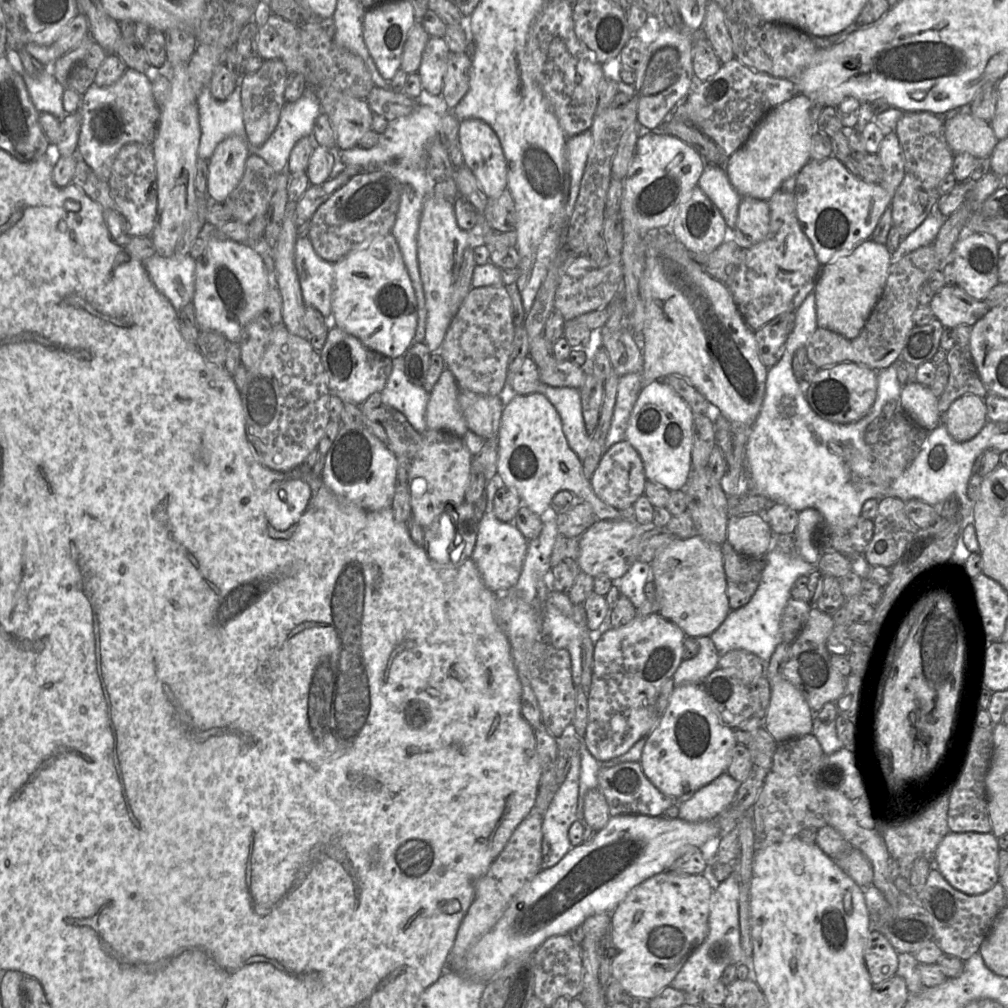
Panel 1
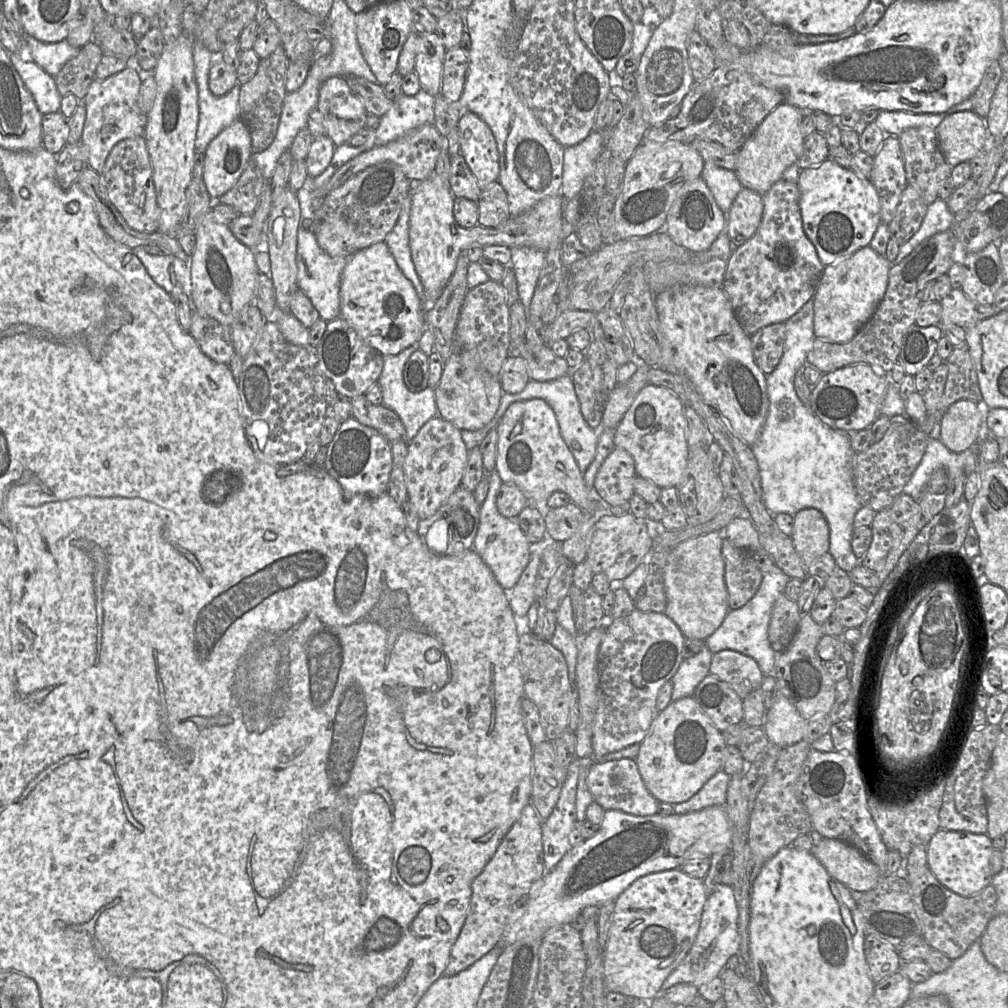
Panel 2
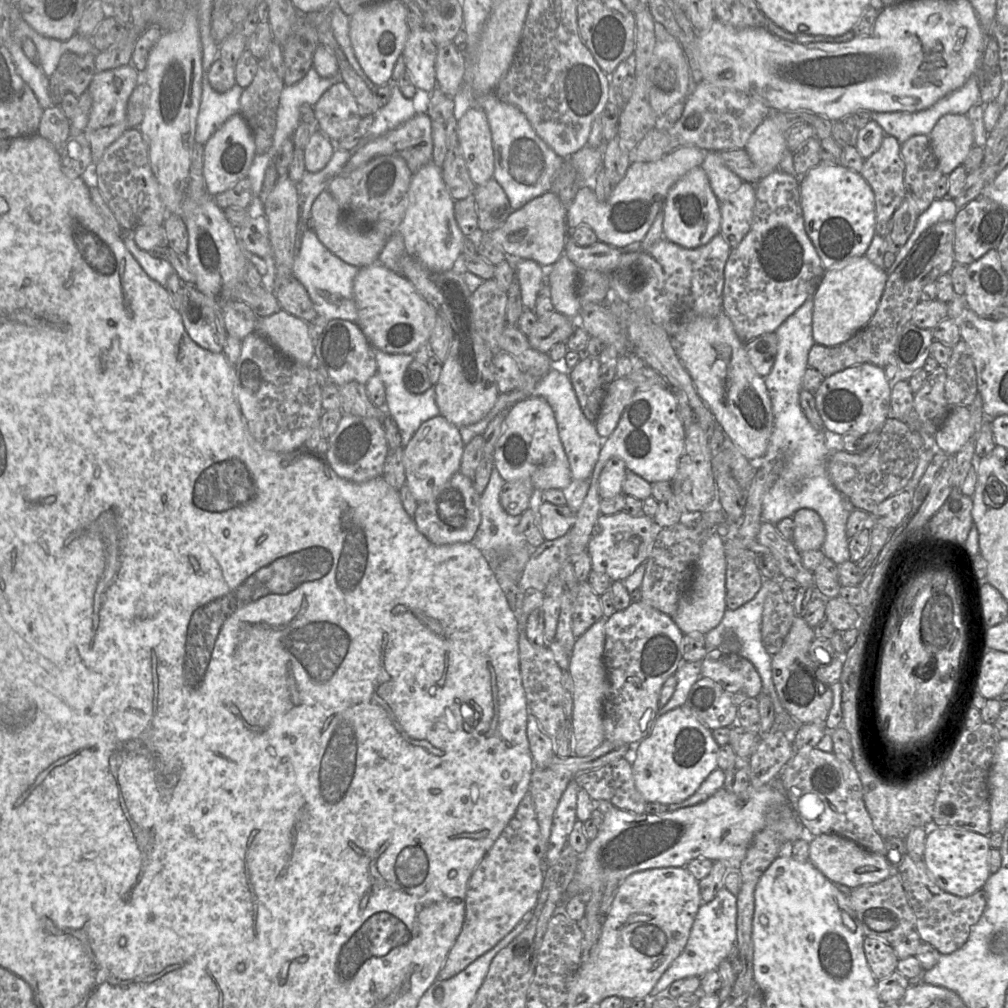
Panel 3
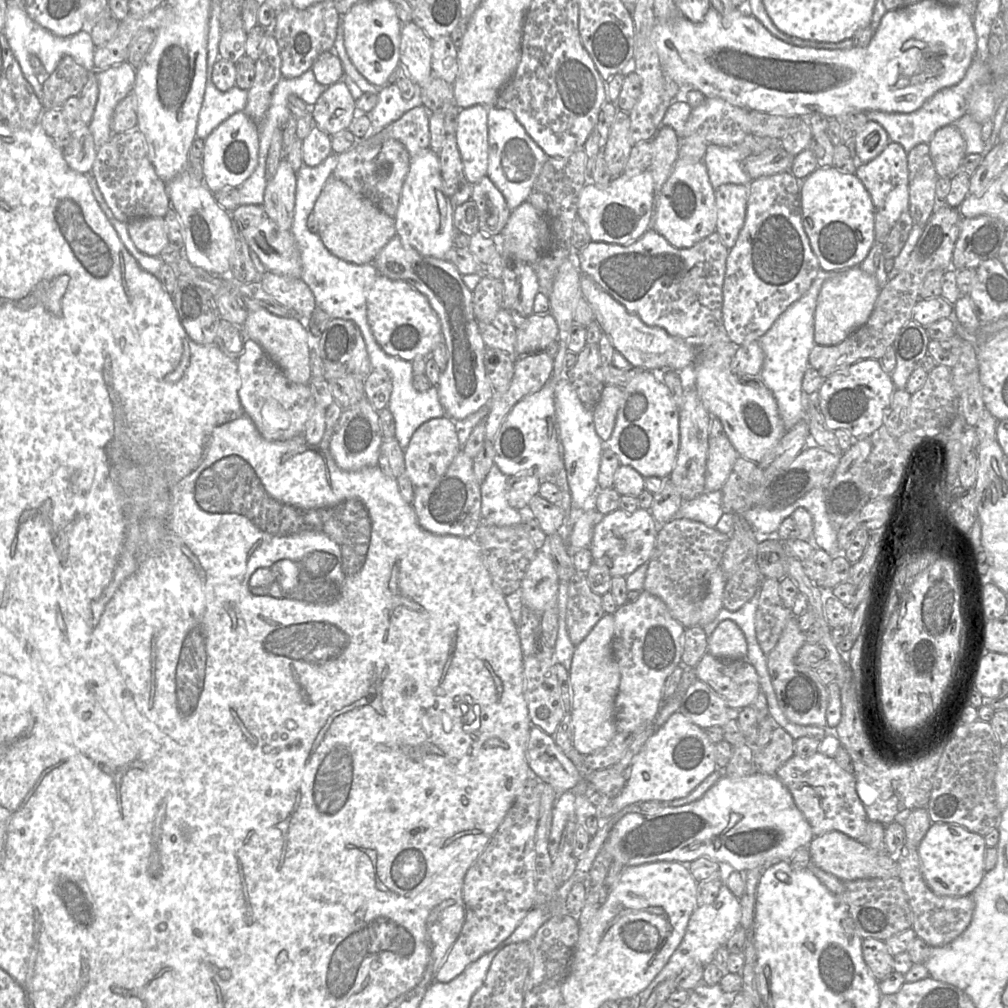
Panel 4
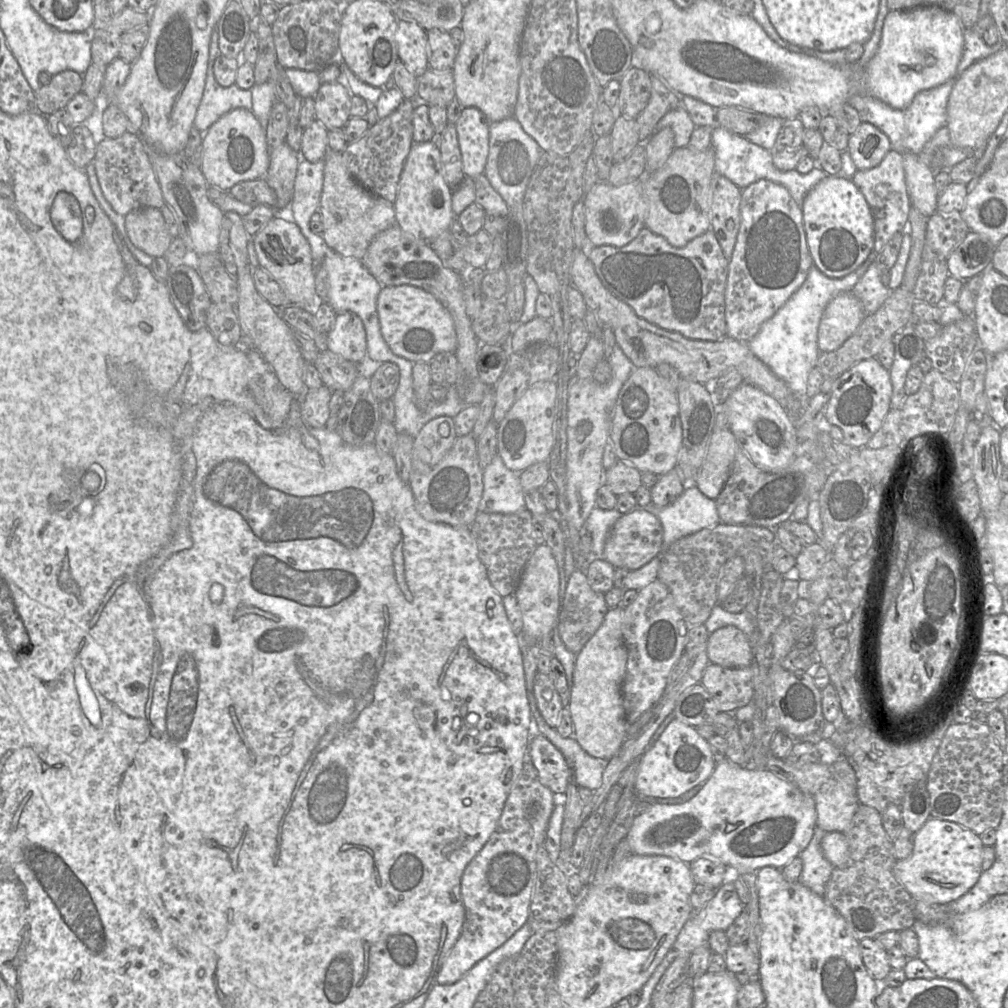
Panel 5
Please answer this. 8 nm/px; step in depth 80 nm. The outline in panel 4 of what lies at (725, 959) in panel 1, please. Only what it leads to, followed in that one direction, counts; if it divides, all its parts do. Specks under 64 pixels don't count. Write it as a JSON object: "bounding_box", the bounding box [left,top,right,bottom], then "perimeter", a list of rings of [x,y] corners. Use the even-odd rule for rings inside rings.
{"bounding_box":[648,884,741,998],"perimeter":[[[722,884],[716,899],[712,903],[697,906],[691,914],[682,941],[676,948],[672,958],[667,962],[653,982],[652,985],[655,986],[649,992],[648,998],[659,983],[665,981],[669,977],[677,977],[687,966],[690,966],[691,964],[700,964],[705,967],[712,962],[714,953],[718,948],[726,945],[736,928],[740,925],[740,920],[741,909],[739,899],[725,884]]]}

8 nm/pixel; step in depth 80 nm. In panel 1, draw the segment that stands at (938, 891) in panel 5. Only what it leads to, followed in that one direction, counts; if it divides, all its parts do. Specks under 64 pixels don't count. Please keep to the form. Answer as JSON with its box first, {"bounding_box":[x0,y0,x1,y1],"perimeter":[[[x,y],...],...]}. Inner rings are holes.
{"bounding_box":[933,832,998,895],"perimeter":[[[948,832],[933,854],[933,865],[956,890],[966,895],[978,895],[990,890],[998,881],[997,838],[990,833]]]}

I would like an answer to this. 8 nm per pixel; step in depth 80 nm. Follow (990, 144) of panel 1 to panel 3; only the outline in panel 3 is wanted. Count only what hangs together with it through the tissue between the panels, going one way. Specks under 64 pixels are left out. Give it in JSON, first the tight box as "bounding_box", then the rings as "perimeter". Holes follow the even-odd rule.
{"bounding_box":[930,114,975,175],"perimeter":[[[965,114],[942,116],[930,133],[932,150],[944,175],[950,175],[975,146],[973,126]]]}

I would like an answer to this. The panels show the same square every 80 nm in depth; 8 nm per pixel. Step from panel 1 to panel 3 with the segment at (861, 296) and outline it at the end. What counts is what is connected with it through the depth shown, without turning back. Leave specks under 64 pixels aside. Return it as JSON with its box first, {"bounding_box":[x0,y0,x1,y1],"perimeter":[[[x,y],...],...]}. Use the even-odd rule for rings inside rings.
{"bounding_box":[812,255,888,346],"perimeter":[[[865,255],[853,257],[824,272],[814,294],[812,336],[814,343],[837,346],[849,340],[873,317],[888,275]]]}

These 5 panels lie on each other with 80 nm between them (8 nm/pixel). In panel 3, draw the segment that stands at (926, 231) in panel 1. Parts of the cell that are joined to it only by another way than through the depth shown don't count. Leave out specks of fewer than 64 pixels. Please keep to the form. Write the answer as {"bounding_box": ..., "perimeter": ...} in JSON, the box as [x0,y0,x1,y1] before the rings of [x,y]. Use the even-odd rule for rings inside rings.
{"bounding_box":[887,199,960,275],"perimeter":[[[935,199],[916,221],[916,226],[907,242],[899,249],[893,265],[888,269],[887,275],[893,272],[909,253],[920,235],[930,226],[941,221],[954,221],[960,209],[957,208],[953,199]]]}

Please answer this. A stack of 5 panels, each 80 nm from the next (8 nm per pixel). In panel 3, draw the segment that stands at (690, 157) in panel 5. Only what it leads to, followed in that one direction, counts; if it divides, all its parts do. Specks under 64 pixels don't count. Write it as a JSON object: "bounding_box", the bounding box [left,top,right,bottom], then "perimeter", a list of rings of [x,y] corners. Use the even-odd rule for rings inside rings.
{"bounding_box":[663,166,720,247],"perimeter":[[[701,166],[690,170],[669,190],[663,213],[664,239],[682,247],[702,246],[720,232],[720,202],[715,197]]]}

